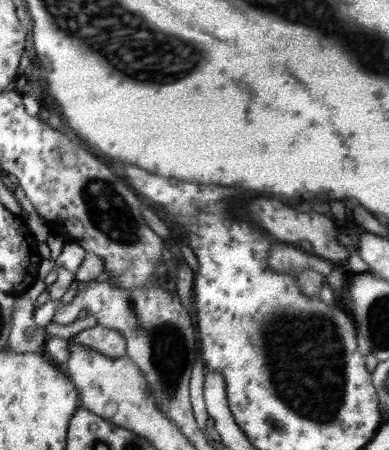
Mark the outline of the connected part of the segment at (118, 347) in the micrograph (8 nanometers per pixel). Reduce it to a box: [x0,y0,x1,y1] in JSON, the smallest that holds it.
[73,324,127,359]

